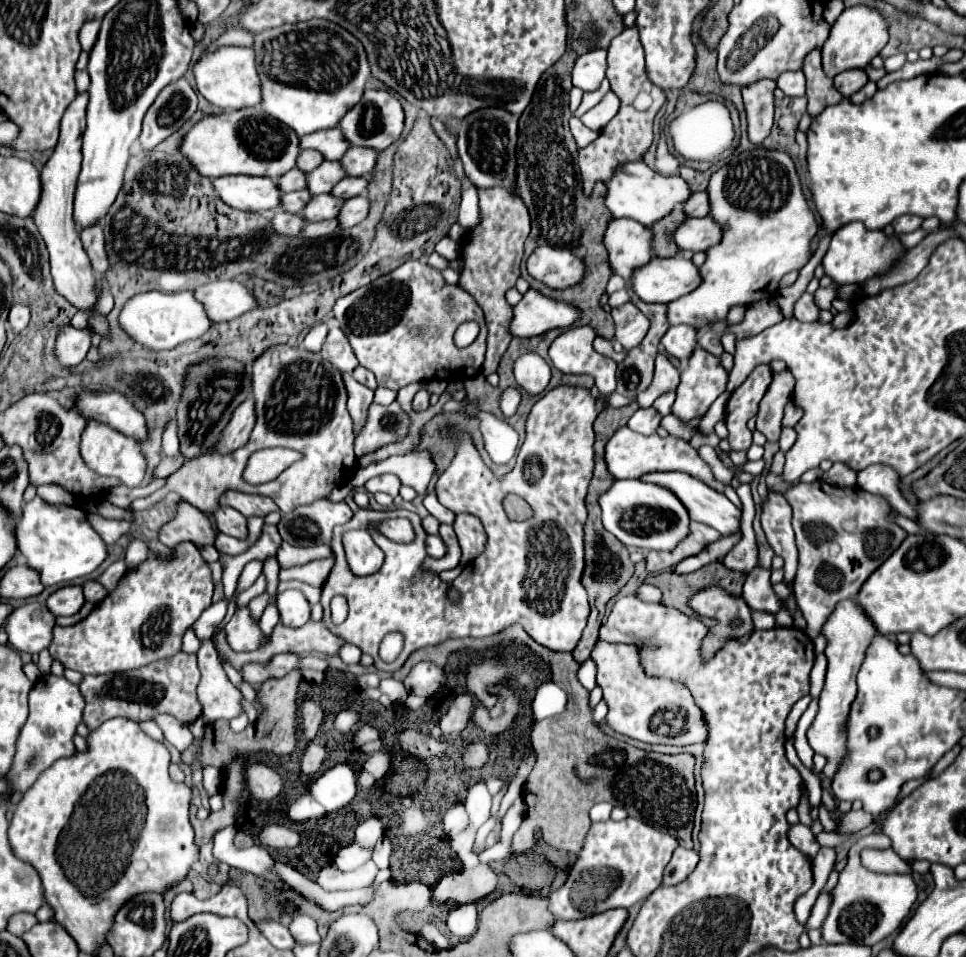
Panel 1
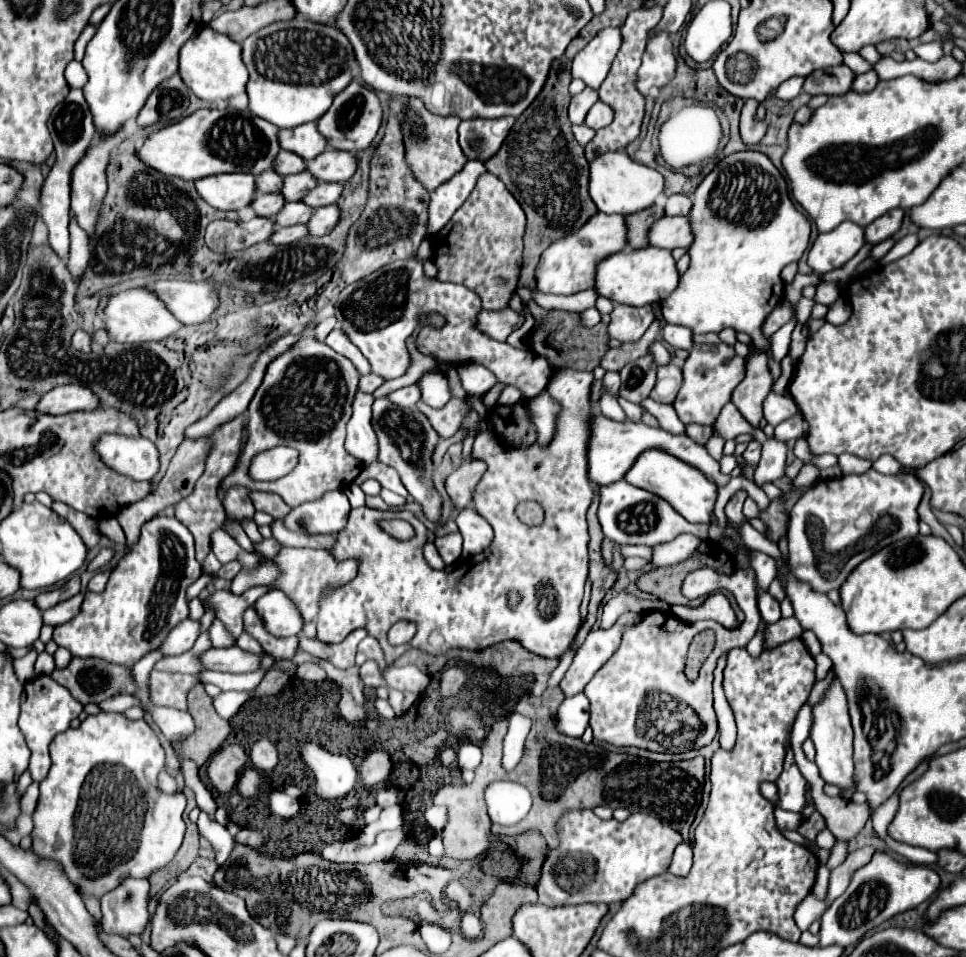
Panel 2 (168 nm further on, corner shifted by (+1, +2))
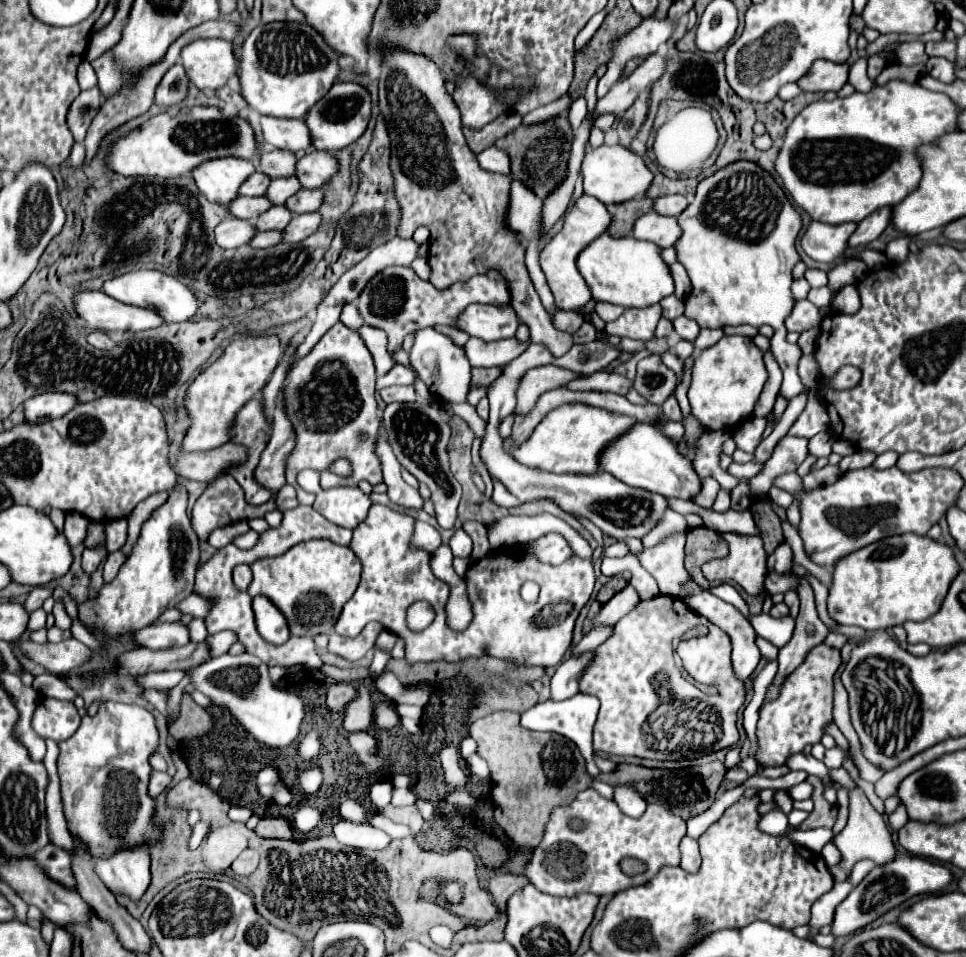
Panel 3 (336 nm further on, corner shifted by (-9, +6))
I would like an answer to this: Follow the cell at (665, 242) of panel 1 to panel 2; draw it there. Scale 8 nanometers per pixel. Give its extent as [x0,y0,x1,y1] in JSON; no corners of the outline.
[626,203,664,249]

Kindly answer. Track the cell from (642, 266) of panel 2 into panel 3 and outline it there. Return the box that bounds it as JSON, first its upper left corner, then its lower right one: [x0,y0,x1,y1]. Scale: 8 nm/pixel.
[576,233,674,307]

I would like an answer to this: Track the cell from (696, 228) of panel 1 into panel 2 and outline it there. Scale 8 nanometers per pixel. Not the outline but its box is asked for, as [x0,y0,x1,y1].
[650,217,694,249]

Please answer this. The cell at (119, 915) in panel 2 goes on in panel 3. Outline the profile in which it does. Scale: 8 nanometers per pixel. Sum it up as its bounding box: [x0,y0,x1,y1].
[96,845,150,901]

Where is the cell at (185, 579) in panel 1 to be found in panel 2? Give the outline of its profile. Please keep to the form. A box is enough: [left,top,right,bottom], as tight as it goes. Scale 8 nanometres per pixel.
[54,517,202,667]

